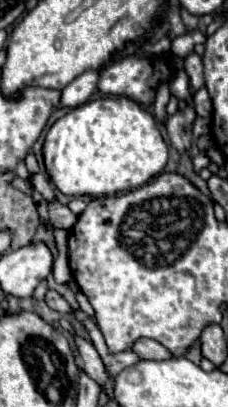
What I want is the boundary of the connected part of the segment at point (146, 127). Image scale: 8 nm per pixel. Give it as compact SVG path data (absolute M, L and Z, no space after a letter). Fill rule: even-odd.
M125 96L91 100L69 110L51 126L43 144L51 182L67 196L111 196L135 190L161 174L167 152L155 118Z

